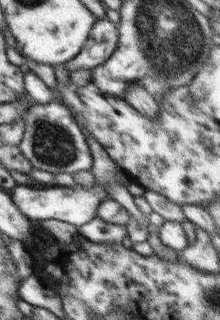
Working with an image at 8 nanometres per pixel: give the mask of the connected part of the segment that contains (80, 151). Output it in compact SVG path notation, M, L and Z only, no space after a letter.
M58 100L47 104L37 104L26 110L25 130L19 149L34 168L47 170L53 174L91 170L94 160L86 135L71 111Z

